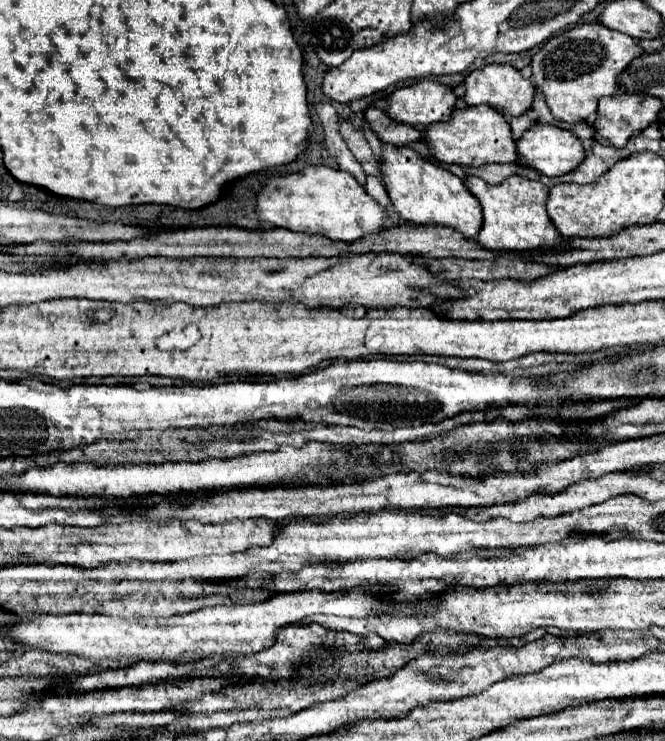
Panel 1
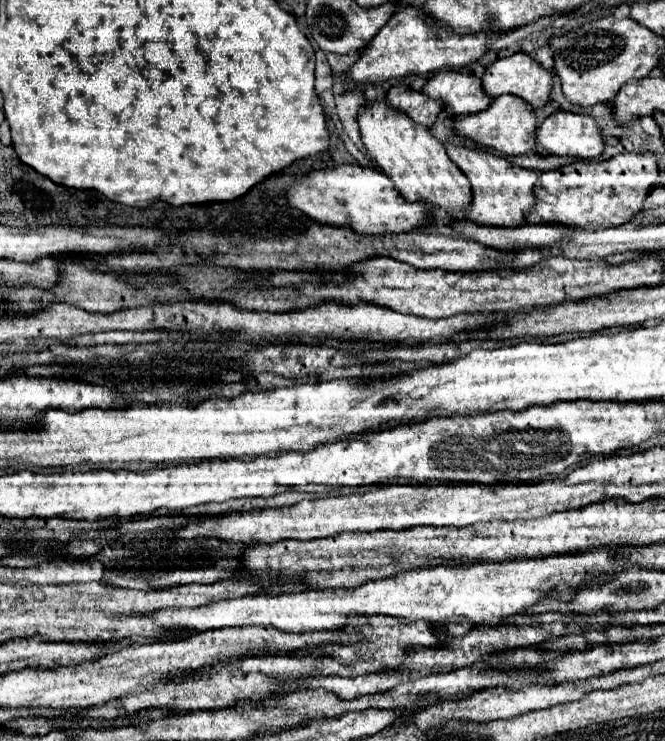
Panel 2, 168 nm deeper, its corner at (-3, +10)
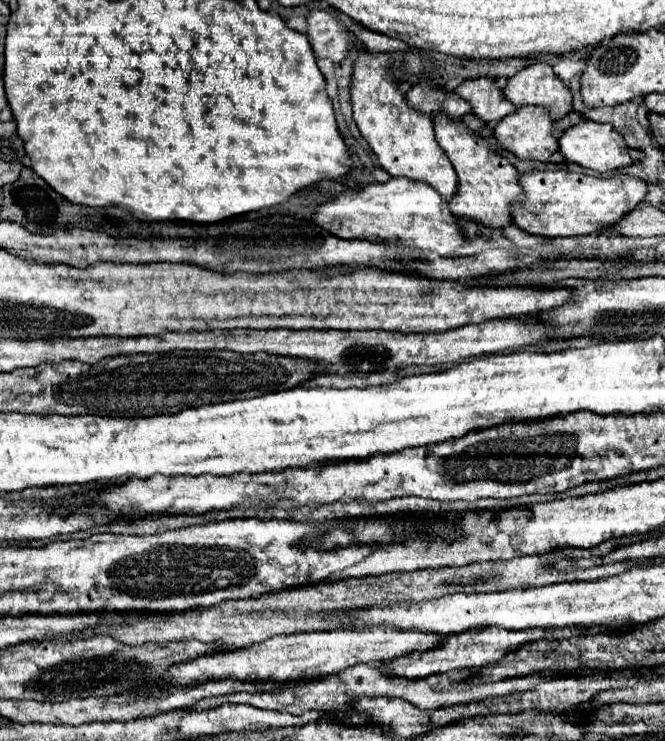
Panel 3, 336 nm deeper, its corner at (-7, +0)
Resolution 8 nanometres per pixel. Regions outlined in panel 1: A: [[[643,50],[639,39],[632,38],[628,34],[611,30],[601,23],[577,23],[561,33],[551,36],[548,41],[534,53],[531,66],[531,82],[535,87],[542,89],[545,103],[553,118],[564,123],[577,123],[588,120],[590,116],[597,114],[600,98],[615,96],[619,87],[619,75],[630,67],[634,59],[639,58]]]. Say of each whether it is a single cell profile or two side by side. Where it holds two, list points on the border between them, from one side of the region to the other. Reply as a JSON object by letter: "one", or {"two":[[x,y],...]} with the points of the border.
{"A":"one"}

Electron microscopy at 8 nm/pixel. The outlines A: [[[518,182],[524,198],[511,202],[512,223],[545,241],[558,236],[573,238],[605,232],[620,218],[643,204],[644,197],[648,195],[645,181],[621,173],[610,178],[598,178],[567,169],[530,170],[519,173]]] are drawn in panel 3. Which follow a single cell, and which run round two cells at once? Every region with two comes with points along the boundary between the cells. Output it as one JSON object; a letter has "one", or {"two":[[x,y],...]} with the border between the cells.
{"A":"one"}

